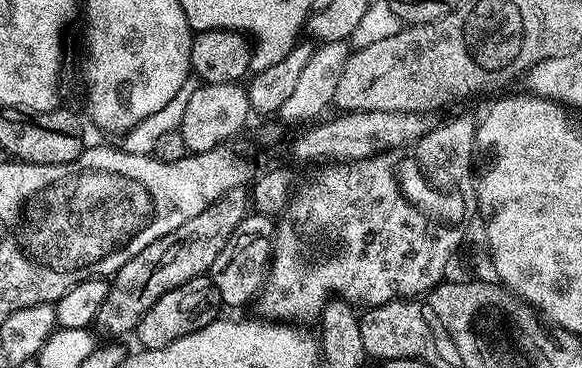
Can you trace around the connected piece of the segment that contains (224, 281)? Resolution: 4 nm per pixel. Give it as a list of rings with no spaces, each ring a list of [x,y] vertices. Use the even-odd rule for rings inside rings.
[[[248,215],[243,218],[229,243],[221,247],[221,255],[213,259],[209,276],[219,292],[219,300],[224,306],[243,305],[260,292],[265,281],[265,270],[268,268],[273,252],[273,238],[276,222],[267,215]]]

